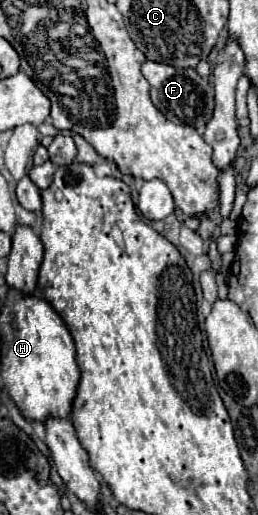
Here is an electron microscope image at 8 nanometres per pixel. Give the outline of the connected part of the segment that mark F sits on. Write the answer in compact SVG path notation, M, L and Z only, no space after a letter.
M146 62L142 66L144 78L150 82L150 94L152 102L168 120L176 124L188 124L196 128L200 134L204 132L208 120L214 114L214 88L208 78L202 78L194 68L176 68L170 64L160 64L160 62Z

